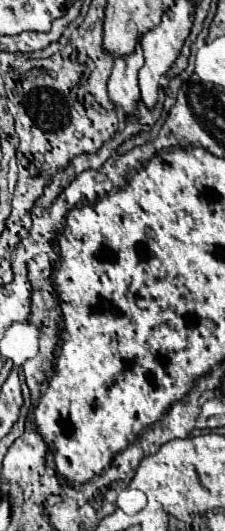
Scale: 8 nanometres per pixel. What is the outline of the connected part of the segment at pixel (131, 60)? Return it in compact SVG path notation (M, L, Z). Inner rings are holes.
M140 41L134 49L134 53L126 57L116 57L114 59L114 69L108 81L108 93L118 111L124 115L132 117L136 113L138 101L140 101L140 89L138 89L138 71L144 65L142 57L142 47Z

